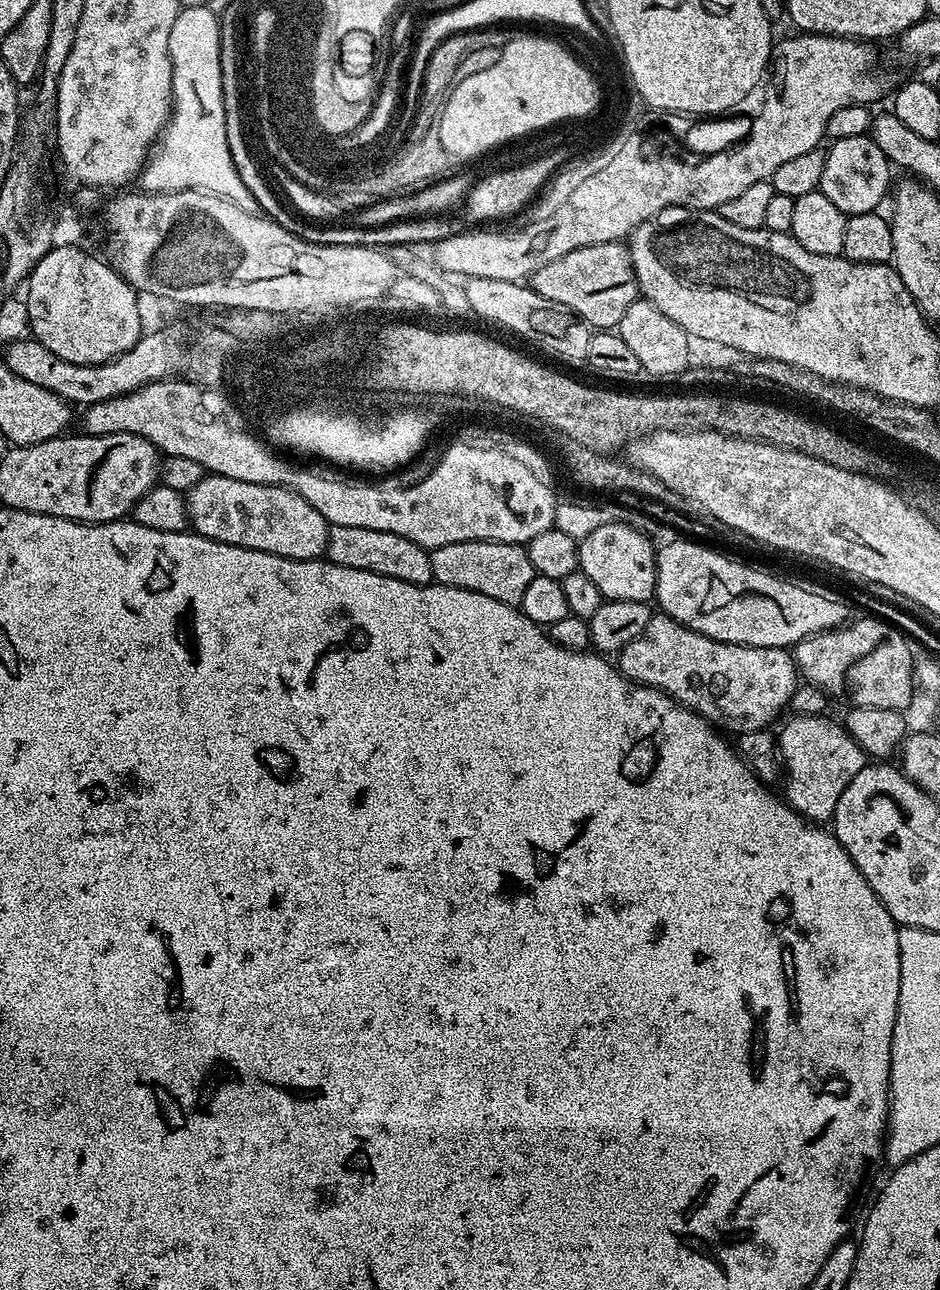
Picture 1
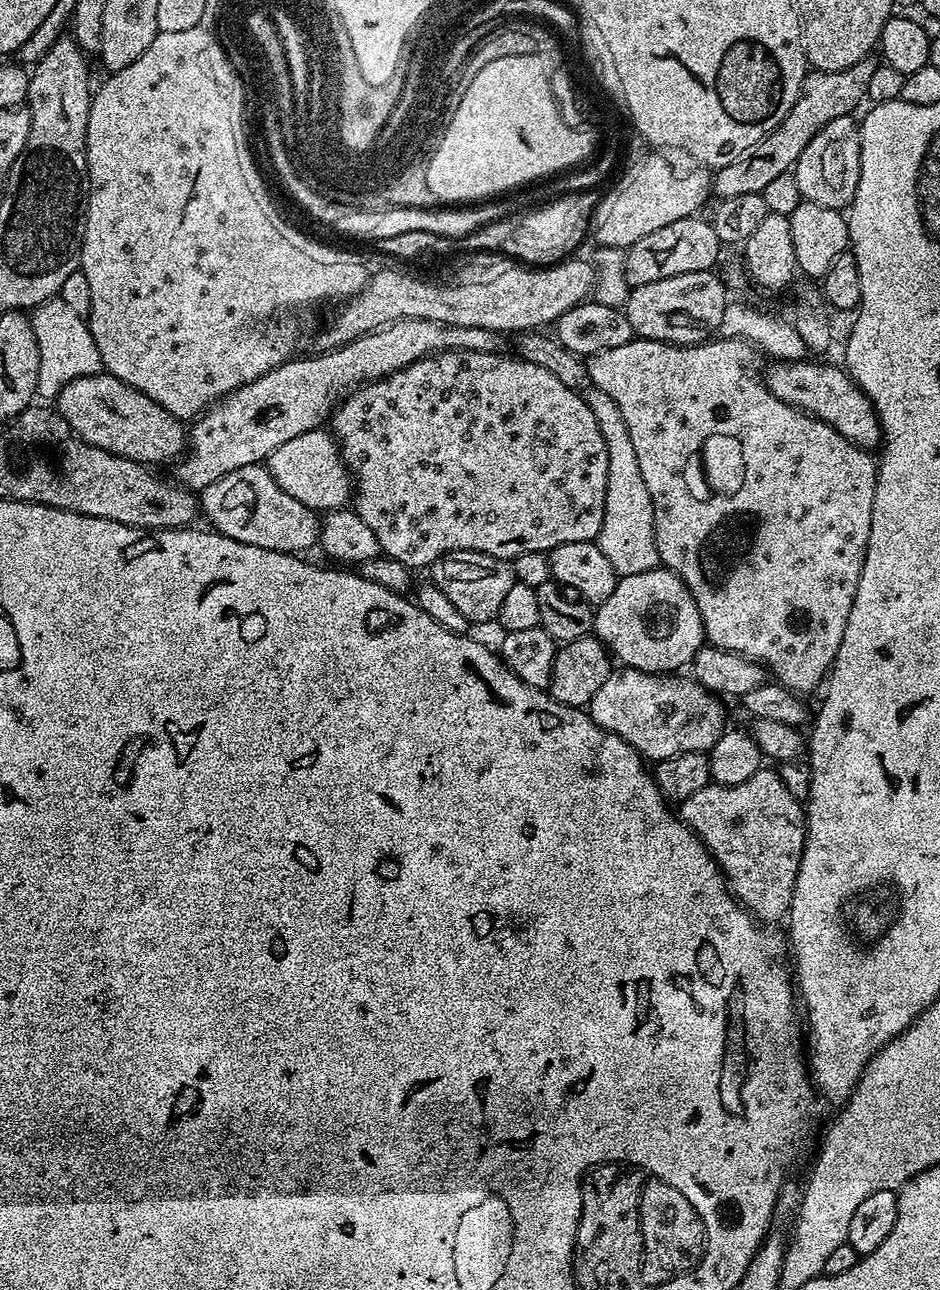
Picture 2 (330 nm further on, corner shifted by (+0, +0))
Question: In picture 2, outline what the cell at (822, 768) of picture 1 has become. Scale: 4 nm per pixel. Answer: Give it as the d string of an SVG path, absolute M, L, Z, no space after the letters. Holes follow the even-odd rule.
M761 766L746 782L738 785L710 782L682 801L678 815L700 837L712 859L720 865L732 895L757 921L783 921L787 917L788 908L792 905L794 882L798 878L798 866L802 862L806 812L778 773L771 772L768 766Z

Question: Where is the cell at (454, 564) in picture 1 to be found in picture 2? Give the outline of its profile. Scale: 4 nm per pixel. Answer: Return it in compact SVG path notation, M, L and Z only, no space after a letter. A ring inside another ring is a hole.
M454 550L442 554L430 566L431 583L438 586L438 590L442 590L442 594L446 594L446 598L450 598L450 602L454 602L454 606L458 606L458 610L462 610L462 614L473 625L484 624L487 620L490 622L496 620L498 610L502 610L502 601L506 598L510 586L514 583L512 574L512 565L507 560L499 560L490 554L482 554L481 552L471 552L470 550Z

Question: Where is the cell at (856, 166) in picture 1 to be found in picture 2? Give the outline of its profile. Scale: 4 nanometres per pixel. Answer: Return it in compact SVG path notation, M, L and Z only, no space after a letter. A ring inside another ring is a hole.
M852 116L834 118L810 140L810 146L802 150L794 175L801 197L809 204L837 210L847 209L858 190L858 174L862 162L860 125Z

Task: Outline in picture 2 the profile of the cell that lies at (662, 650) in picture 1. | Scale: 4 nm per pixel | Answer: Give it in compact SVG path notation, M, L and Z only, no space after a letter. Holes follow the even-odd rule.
M617 667L610 672L598 688L598 692L588 702L587 711L599 728L605 728L618 738L622 738L631 748L639 752L645 761L665 760L683 752L709 753L726 731L724 708L713 693L708 692L687 675L684 675L685 677L680 675L684 674L657 674L643 672L637 668Z

